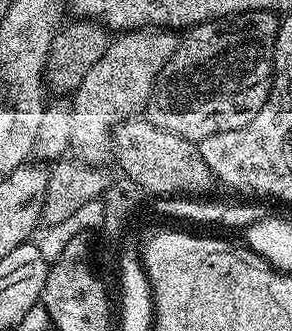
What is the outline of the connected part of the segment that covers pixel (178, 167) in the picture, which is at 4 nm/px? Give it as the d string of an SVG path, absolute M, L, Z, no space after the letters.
M141 116L126 118L117 125L111 150L117 153L120 173L139 184L149 196L205 196L212 191L209 190L212 186L218 185L217 177L207 168L207 160L203 160L198 143L175 136L175 132L167 132Z

